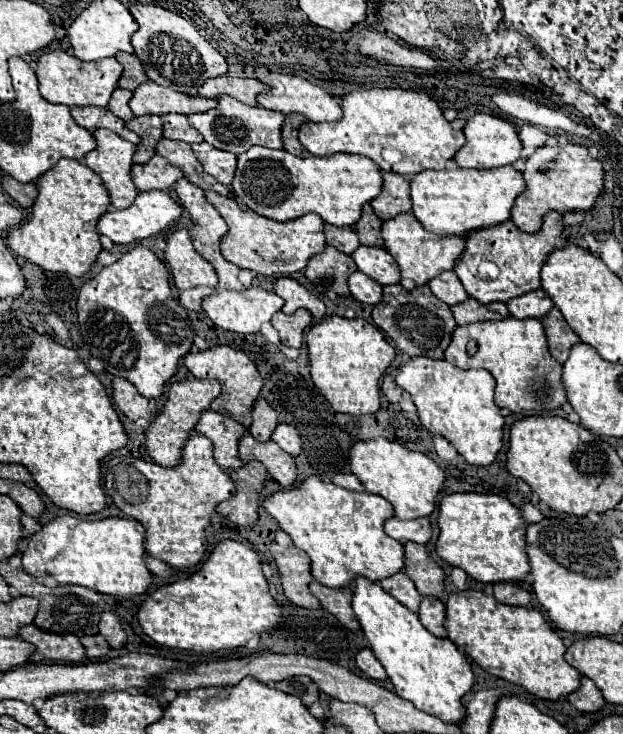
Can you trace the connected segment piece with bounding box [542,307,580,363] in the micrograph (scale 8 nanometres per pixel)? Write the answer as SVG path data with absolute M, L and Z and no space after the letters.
M554 307L544 319L542 325L546 329L546 337L548 337L548 345L550 345L550 355L558 361L564 363L570 355L570 349L580 343L578 335L570 329L570 325L566 323L566 319L562 317L562 313Z

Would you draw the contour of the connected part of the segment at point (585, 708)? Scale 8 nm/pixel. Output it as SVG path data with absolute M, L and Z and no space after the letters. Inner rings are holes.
M582 677L580 689L568 695L568 701L582 713L596 713L606 705L600 689L588 677Z

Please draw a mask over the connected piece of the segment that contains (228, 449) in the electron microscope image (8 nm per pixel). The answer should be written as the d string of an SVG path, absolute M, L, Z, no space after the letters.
M206 411L200 417L196 431L214 443L214 459L224 471L236 471L238 467L244 467L244 463L238 459L238 441L248 429L242 423L230 419L228 415Z

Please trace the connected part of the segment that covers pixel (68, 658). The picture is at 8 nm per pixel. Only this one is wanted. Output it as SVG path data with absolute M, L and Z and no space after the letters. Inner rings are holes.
M28 625L20 629L20 639L32 643L36 647L30 663L82 663L86 659L84 647L76 635L56 635L50 631L42 631L36 625Z

